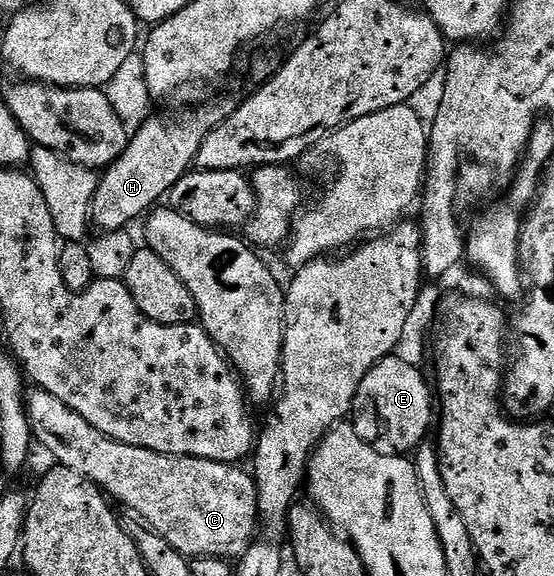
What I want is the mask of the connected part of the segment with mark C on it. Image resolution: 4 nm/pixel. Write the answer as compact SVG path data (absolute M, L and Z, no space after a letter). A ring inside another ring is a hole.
M30 389L25 400L25 411L36 445L40 449L42 446L53 457L52 461L56 465L71 468L71 472L79 472L79 476L87 476L87 480L94 482L118 507L126 506L130 515L159 532L159 536L163 536L163 540L167 540L167 544L171 544L175 552L184 554L190 560L240 560L253 547L259 534L259 515L257 485L248 469L237 464L202 458L172 458L169 454L116 442L103 436L103 432L91 428L91 424L87 424L87 420L79 416L79 412L67 408L63 400L55 400L55 396L51 396L51 392L46 390Z

